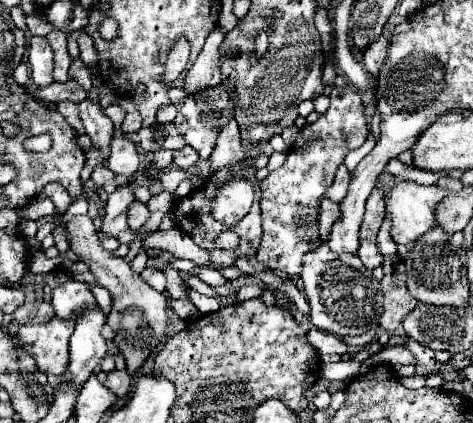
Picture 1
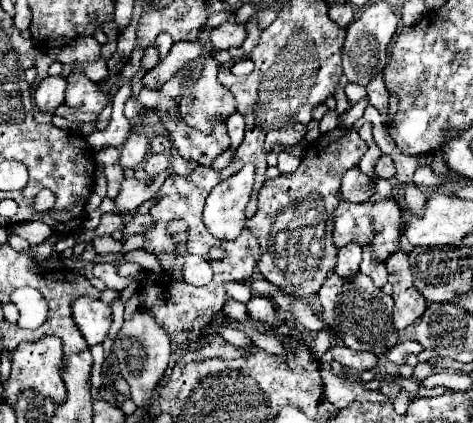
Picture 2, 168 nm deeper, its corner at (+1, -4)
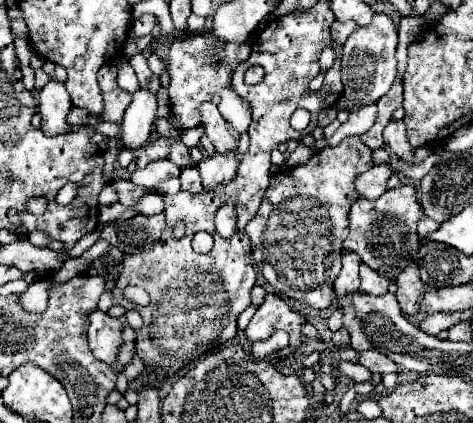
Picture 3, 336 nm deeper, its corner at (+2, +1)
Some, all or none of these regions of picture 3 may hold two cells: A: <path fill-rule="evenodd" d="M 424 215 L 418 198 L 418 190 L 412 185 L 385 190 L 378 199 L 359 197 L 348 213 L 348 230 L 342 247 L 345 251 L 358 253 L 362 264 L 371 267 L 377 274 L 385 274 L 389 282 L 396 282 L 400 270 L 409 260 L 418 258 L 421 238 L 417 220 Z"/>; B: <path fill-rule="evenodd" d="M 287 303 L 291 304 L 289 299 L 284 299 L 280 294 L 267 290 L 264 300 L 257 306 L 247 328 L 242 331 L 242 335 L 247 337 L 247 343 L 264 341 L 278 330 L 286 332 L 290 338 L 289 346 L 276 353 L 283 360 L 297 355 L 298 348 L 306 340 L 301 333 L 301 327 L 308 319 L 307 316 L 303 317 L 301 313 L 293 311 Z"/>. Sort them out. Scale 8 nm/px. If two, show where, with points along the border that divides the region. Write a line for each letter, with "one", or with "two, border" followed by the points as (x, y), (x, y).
A: one
B: one

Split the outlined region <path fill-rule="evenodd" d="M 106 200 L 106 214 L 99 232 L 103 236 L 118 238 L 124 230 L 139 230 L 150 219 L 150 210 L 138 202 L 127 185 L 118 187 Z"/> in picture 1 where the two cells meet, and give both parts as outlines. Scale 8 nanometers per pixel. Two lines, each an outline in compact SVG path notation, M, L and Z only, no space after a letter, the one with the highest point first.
M127 185L118 187L108 197L108 200L106 200L106 214L102 218L103 222L99 232L103 236L116 239L120 232L130 230L126 210L136 198Z
M136 199L130 203L126 213L129 229L132 231L139 230L150 219L150 210L147 205L138 202Z

